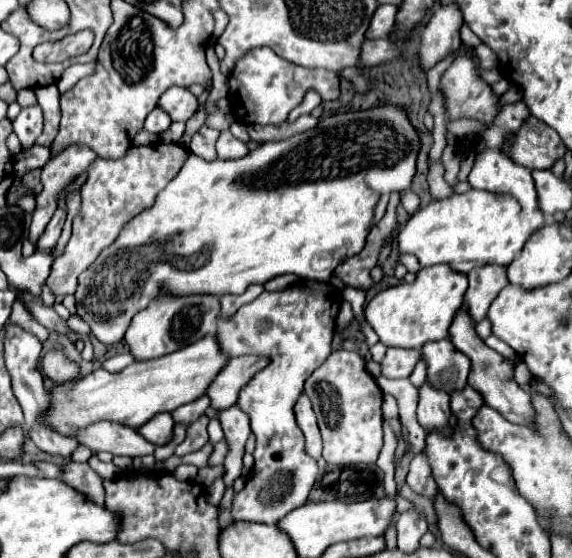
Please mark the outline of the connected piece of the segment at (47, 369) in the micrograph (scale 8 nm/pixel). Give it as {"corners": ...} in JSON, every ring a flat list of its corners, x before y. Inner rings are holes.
{"corners":[[49,349,41,357,41,373,55,383,73,383,81,379,81,367,61,349]]}

